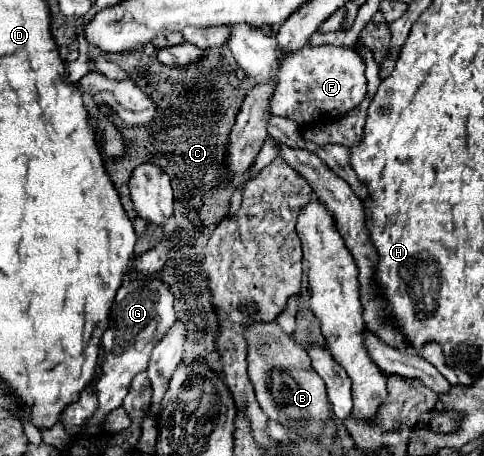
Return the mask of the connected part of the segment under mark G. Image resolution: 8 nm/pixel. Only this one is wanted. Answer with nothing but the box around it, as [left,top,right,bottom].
[83,278,175,436]

